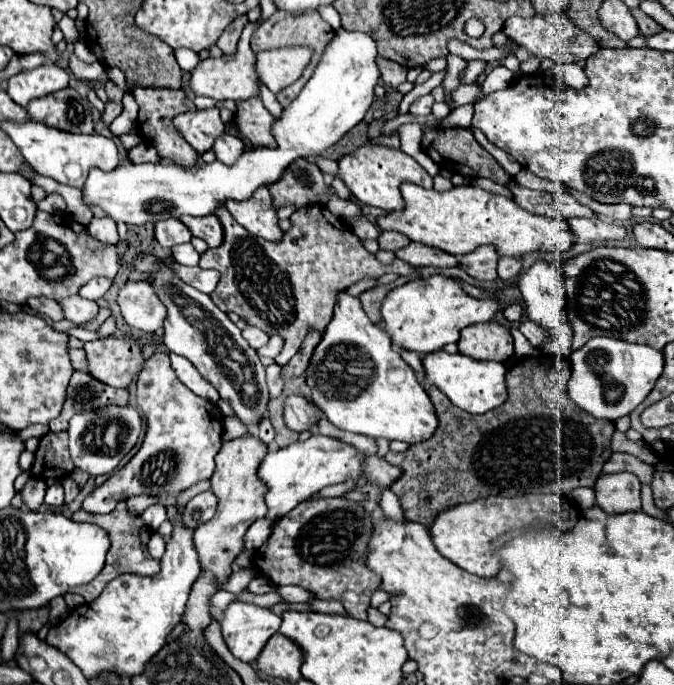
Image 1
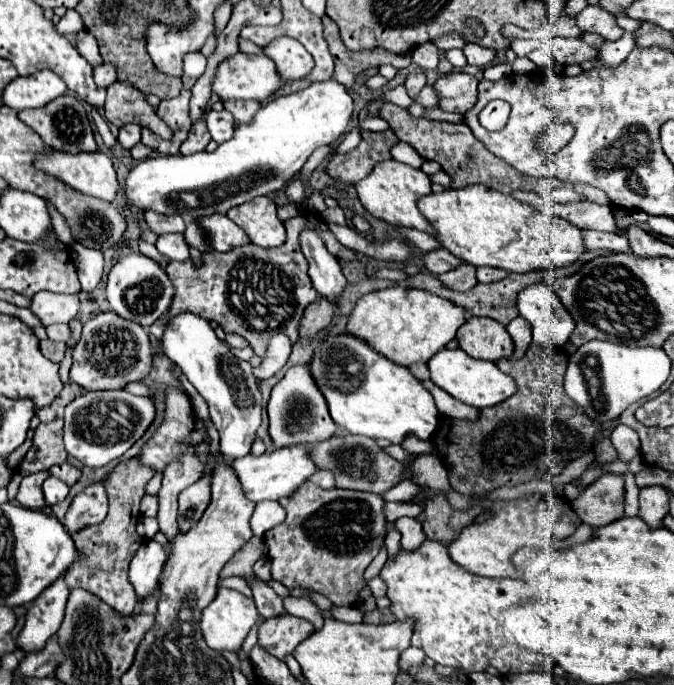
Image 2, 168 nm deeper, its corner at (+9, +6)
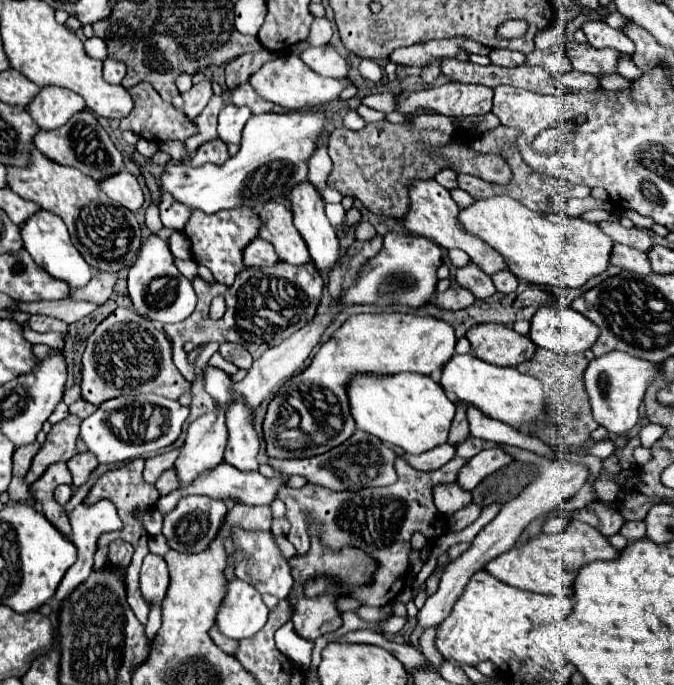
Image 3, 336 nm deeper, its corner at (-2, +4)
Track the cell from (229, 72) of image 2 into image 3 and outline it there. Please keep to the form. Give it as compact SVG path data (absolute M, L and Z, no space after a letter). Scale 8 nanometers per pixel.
M281 55L275 61L265 63L251 79L249 83L255 87L255 91L273 101L275 105L283 107L285 111L299 111L299 109L311 109L311 107L319 107L325 103L331 103L335 99L341 97L343 89L347 85L355 85L351 79L331 79L331 77L321 77L315 71L311 71L297 55Z

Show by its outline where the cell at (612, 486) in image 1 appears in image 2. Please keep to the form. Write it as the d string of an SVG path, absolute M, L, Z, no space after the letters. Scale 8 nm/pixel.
M604 473L600 479L584 487L582 495L572 501L572 509L582 523L602 527L624 517L624 493L624 475Z

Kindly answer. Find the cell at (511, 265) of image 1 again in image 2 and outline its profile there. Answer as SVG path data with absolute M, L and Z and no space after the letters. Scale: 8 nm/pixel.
M478 267L478 281L480 283L492 283L492 281L502 281L508 275L506 269L496 269L496 267Z

